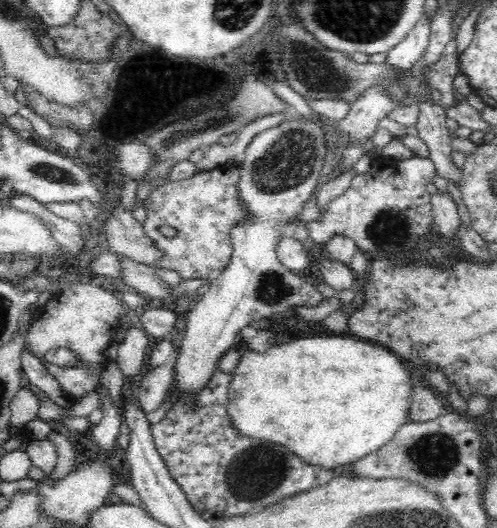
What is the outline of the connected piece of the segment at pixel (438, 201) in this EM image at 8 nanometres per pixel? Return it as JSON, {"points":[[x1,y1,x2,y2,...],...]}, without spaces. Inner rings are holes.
{"points":[[439,191,430,196,433,224,436,233,442,233,445,238,455,238,460,226,460,216,456,202,446,191]]}

